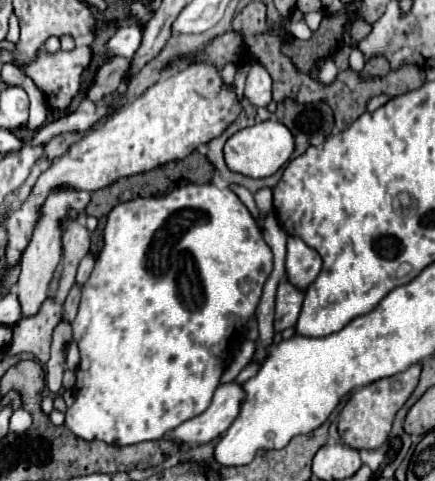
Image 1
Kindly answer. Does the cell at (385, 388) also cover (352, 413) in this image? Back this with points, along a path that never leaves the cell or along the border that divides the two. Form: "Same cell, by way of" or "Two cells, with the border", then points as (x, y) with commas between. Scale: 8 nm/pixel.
Same cell, by way of (375, 411)

